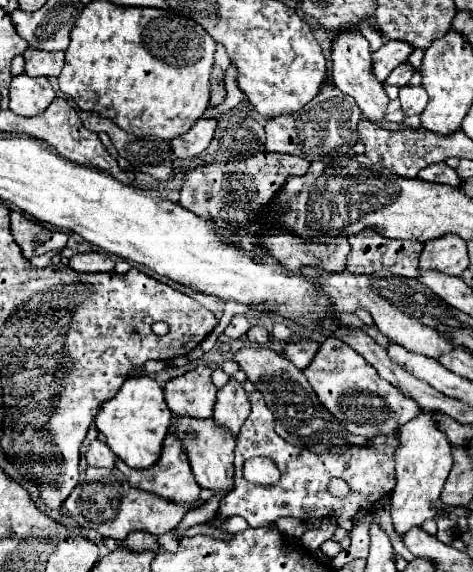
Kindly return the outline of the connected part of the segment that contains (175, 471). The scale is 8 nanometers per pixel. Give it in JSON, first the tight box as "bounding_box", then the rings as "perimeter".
{"bounding_box":[116,434,200,508],"perimeter":[[[168,434],[166,440],[164,440],[164,448],[162,448],[162,454],[158,458],[158,462],[154,466],[148,466],[144,470],[138,470],[138,468],[130,468],[126,462],[116,462],[116,468],[128,478],[130,486],[136,486],[140,490],[146,490],[146,492],[152,492],[152,494],[158,494],[166,500],[174,500],[176,504],[182,504],[182,506],[190,506],[190,508],[196,508],[194,504],[198,502],[198,494],[200,494],[200,486],[198,482],[192,478],[192,470],[188,466],[188,458],[184,458],[184,452],[180,450],[180,442]]]}

